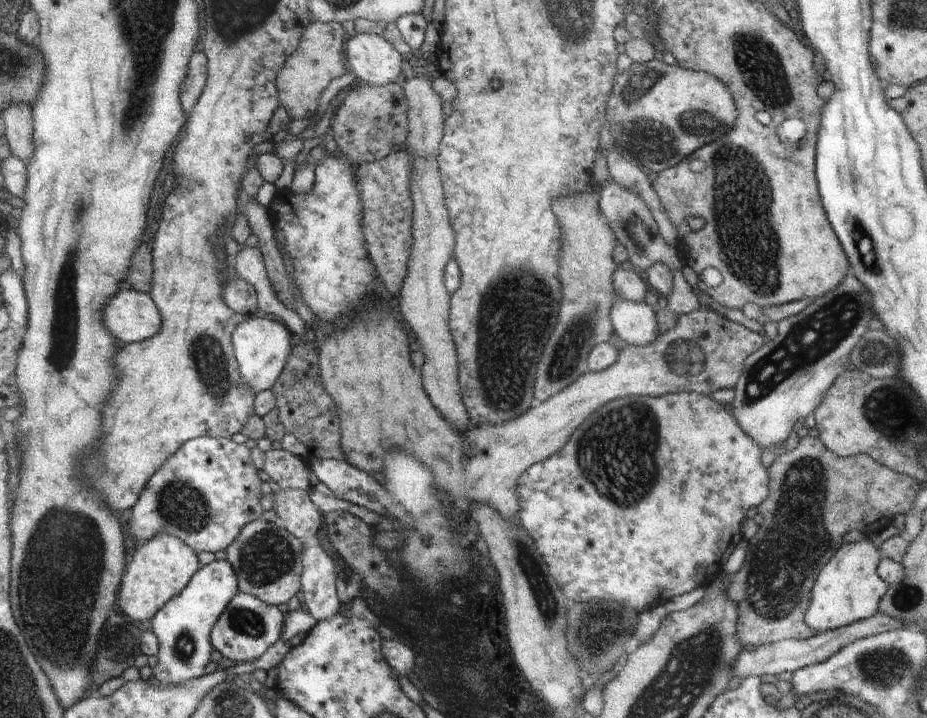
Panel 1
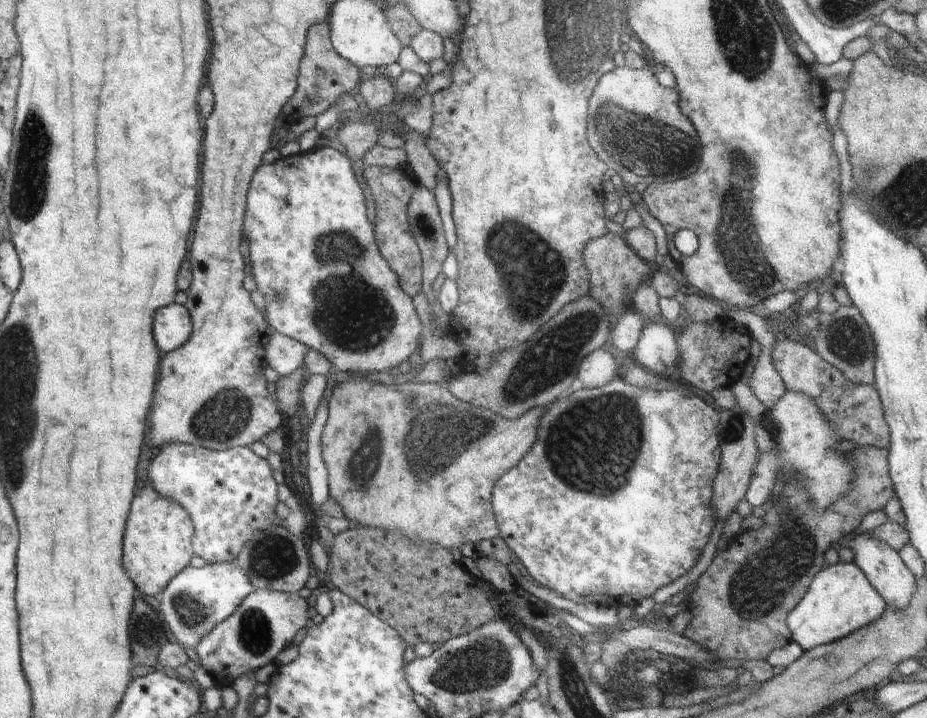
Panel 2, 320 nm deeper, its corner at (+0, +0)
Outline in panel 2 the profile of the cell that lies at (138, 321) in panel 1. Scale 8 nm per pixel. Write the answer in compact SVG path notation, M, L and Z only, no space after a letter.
M170 304L170 308L162 308L162 312L158 312L156 326L156 340L166 353L181 348L193 335L192 316L189 309L181 304Z

